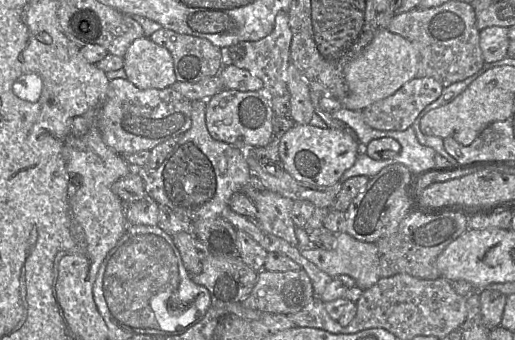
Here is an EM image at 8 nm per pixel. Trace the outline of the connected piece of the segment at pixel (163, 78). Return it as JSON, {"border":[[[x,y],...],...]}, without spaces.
{"border":[[[146,36],[134,40],[123,58],[126,79],[139,89],[164,89],[177,81],[171,53]]]}

